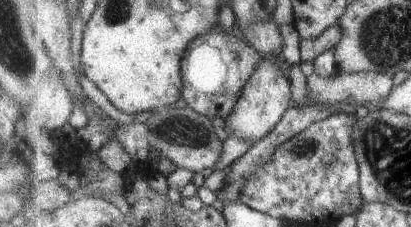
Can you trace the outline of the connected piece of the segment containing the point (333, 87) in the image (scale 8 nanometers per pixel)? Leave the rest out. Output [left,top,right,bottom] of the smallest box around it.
[308,68,394,115]

